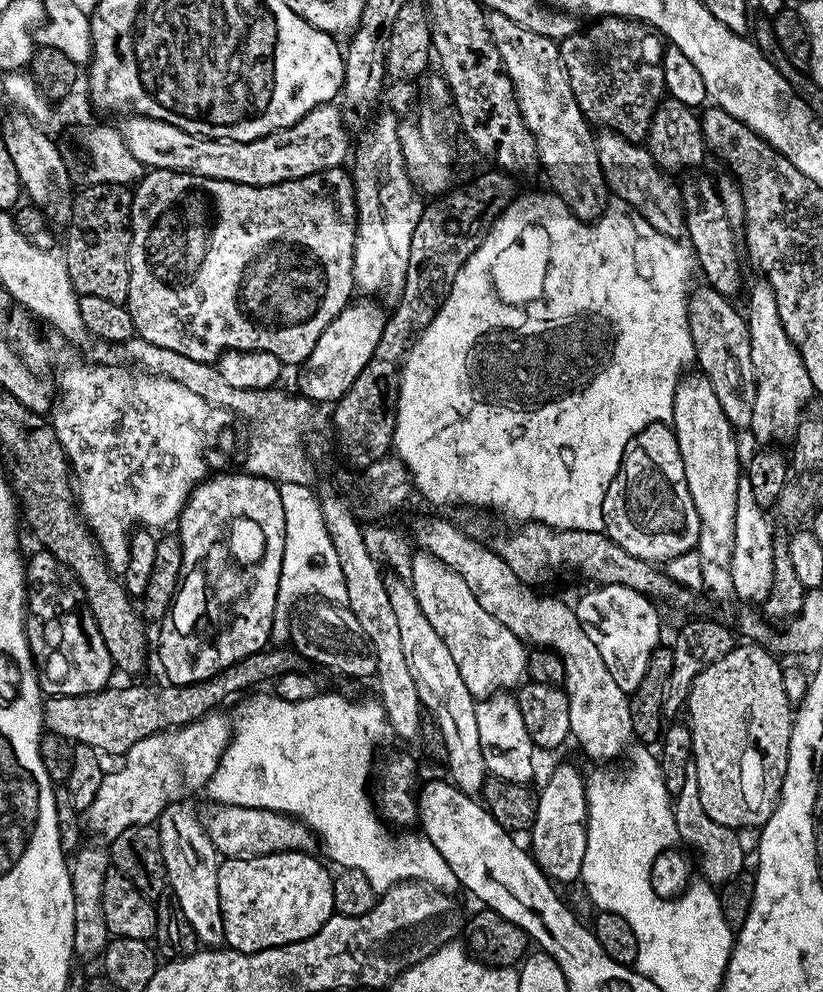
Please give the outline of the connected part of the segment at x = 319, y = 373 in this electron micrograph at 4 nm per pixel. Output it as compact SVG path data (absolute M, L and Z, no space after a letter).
M360 298L360 301L353 301L335 316L334 320L326 326L322 335L318 338L317 345L311 350L308 359L305 361L305 369L302 374L303 395L315 403L335 403L340 400L342 394L353 385L354 378L377 349L378 341L382 336L387 320L387 311L383 310L381 303L370 298Z

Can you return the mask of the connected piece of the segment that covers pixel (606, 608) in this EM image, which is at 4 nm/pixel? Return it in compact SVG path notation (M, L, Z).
M605 584L588 591L592 592L586 593L574 604L578 622L582 622L582 630L586 630L594 646L598 646L614 682L630 694L638 690L642 674L646 674L646 666L650 666L650 654L654 654L661 643L660 616L652 605L655 603L638 590L621 584Z

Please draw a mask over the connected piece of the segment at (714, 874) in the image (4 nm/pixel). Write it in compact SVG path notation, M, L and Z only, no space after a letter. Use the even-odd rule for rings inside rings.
M695 764L686 766L686 783L682 790L674 798L674 811L676 813L676 834L681 841L685 840L690 847L696 851L700 859L700 872L705 876L707 883L712 886L725 884L730 878L734 878L742 871L745 871L744 848L735 831L718 822L714 822L702 810L698 798L698 770Z

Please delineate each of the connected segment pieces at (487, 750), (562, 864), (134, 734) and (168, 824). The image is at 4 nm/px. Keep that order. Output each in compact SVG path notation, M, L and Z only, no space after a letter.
M508 690L495 692L493 696L476 701L476 714L478 742L482 744L482 758L486 758L489 773L510 783L527 785L532 776L534 745L517 697Z
M560 764L548 776L548 785L540 788L537 798L537 816L530 829L532 859L545 876L563 886L579 881L582 858L586 858L588 833L588 790L586 780L572 764Z
M272 646L226 666L226 670L197 684L168 682L165 688L147 688L144 684L136 684L140 682L132 682L129 688L109 686L101 692L81 696L48 696L43 701L44 728L54 734L62 734L62 738L71 740L73 745L85 744L120 758L130 750L130 746L134 746L134 742L142 742L142 738L156 732L181 728L183 724L215 711L223 700L238 692L263 680L275 681L282 674L303 669L305 664L304 657L295 648Z
M173 802L164 807L158 821L162 838L162 858L166 862L168 888L186 922L205 949L216 950L224 944L222 906L218 898L218 870L221 861L204 829L200 813L188 804Z

